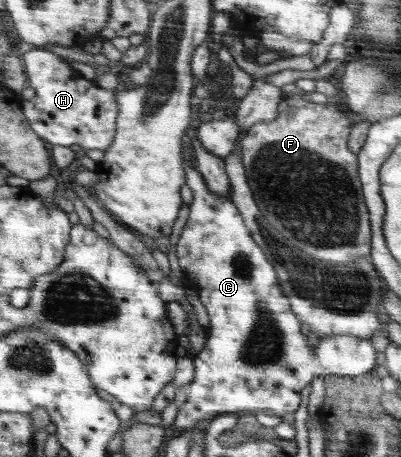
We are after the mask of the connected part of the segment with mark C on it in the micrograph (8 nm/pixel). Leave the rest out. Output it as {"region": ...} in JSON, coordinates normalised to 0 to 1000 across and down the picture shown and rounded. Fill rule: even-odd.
{"region":[[[464,304],[466,403],[481,420],[484,438],[471,451],[469,477],[439,530],[439,556],[464,621],[489,635],[499,661],[514,674],[524,709],[514,720],[514,753],[481,786],[484,829],[464,849],[469,875],[441,899],[421,963],[476,941],[494,921],[521,921],[544,908],[601,908],[663,897],[676,897],[698,915],[731,906],[748,888],[748,853],[763,849],[768,836],[783,832],[783,823],[878,825],[923,814],[938,801],[938,766],[928,748],[908,740],[833,733],[796,744],[783,766],[763,757],[763,740],[758,731],[748,731],[743,691],[728,678],[726,661],[706,639],[678,578],[668,573],[648,538],[628,525],[603,468],[574,433],[576,425],[569,425],[569,435],[549,435],[519,411],[506,381],[489,368],[491,346],[476,337],[476,304]]]}

